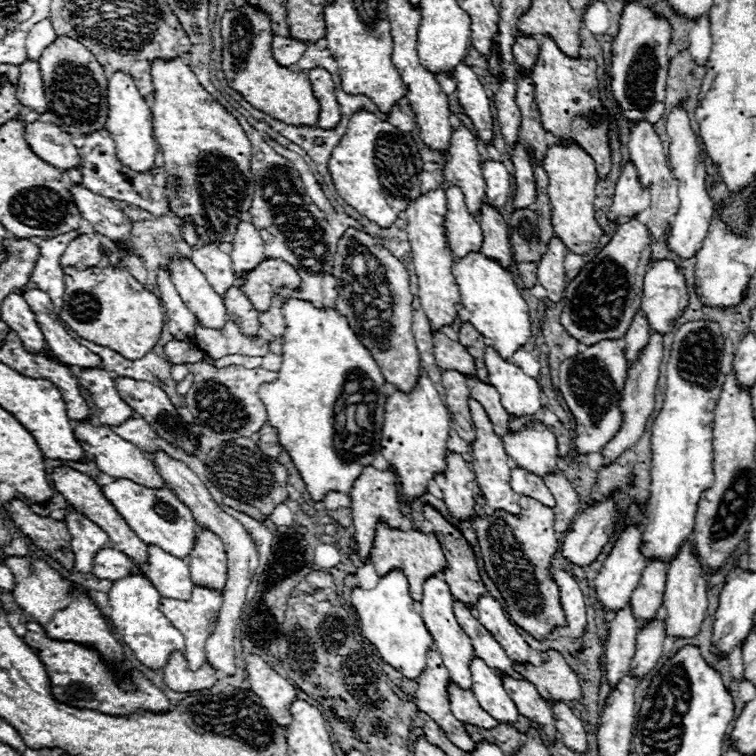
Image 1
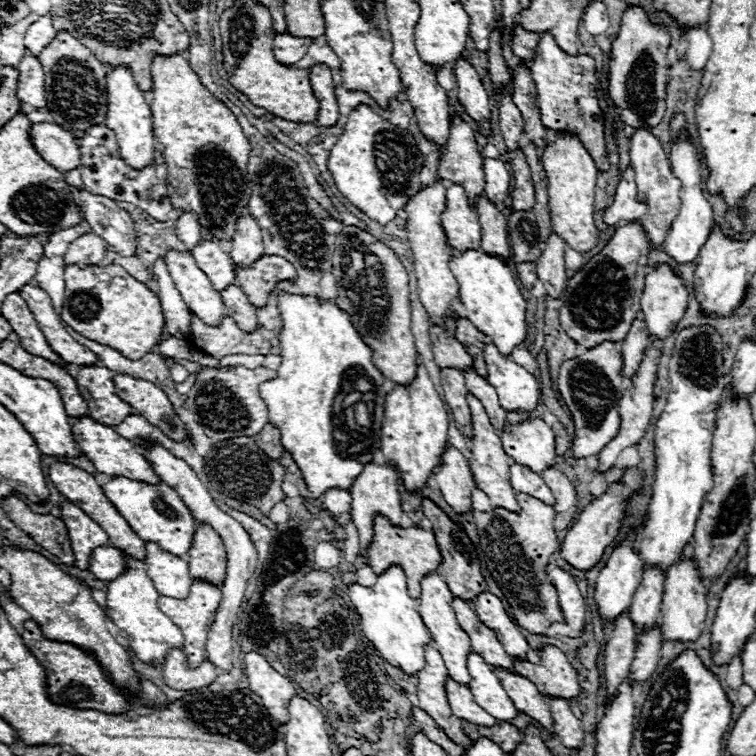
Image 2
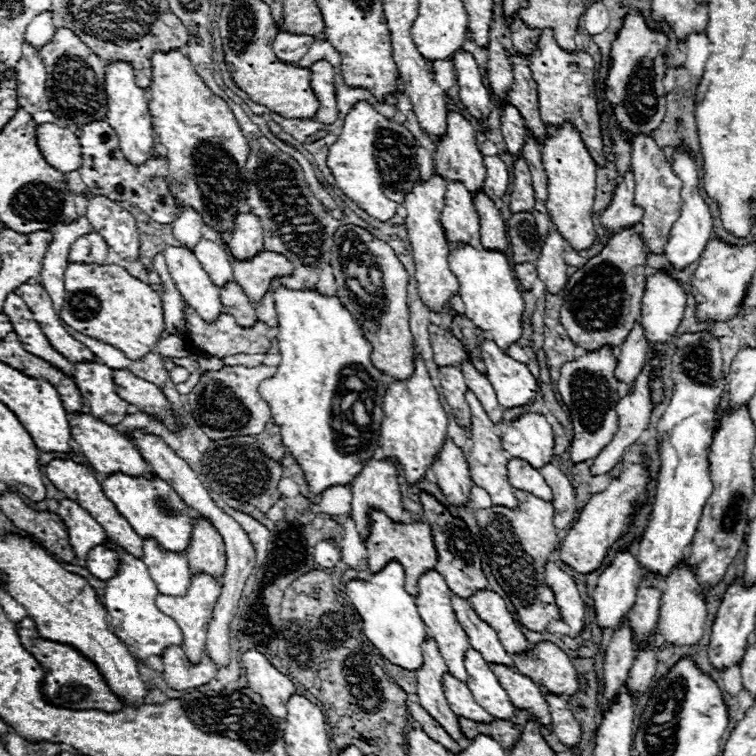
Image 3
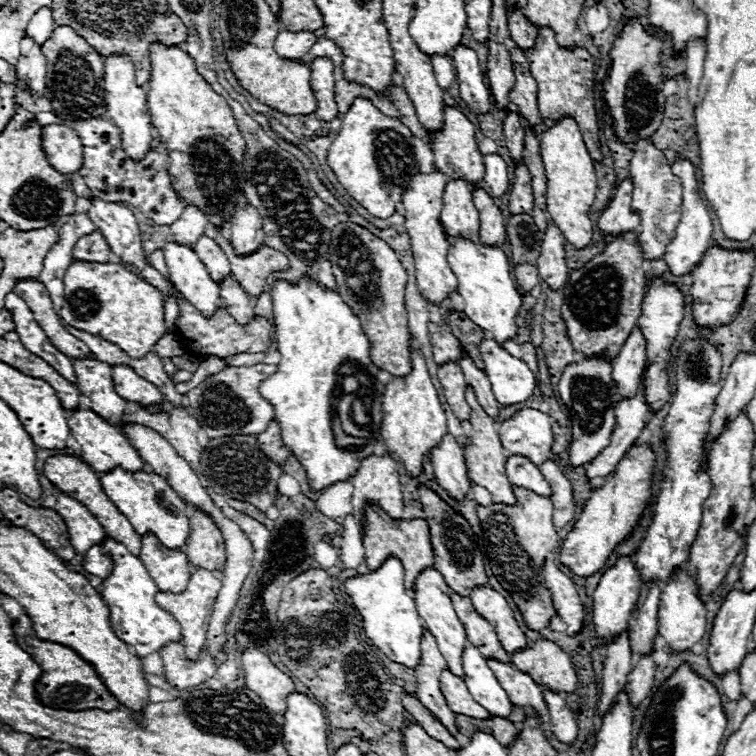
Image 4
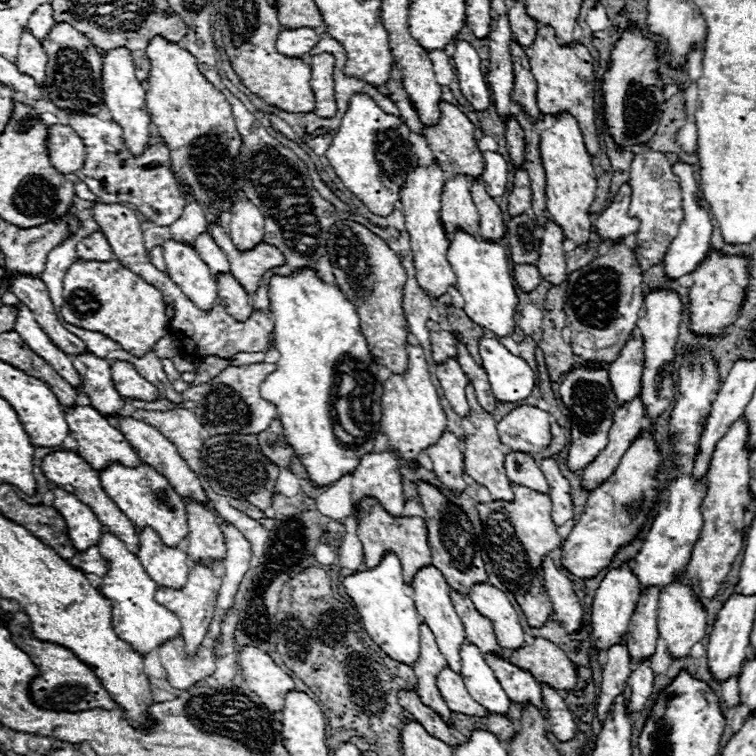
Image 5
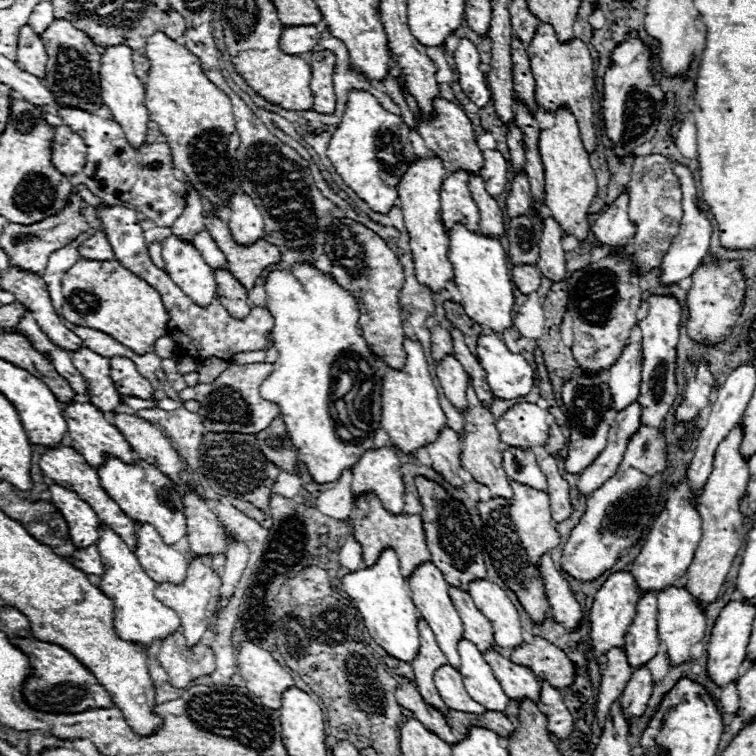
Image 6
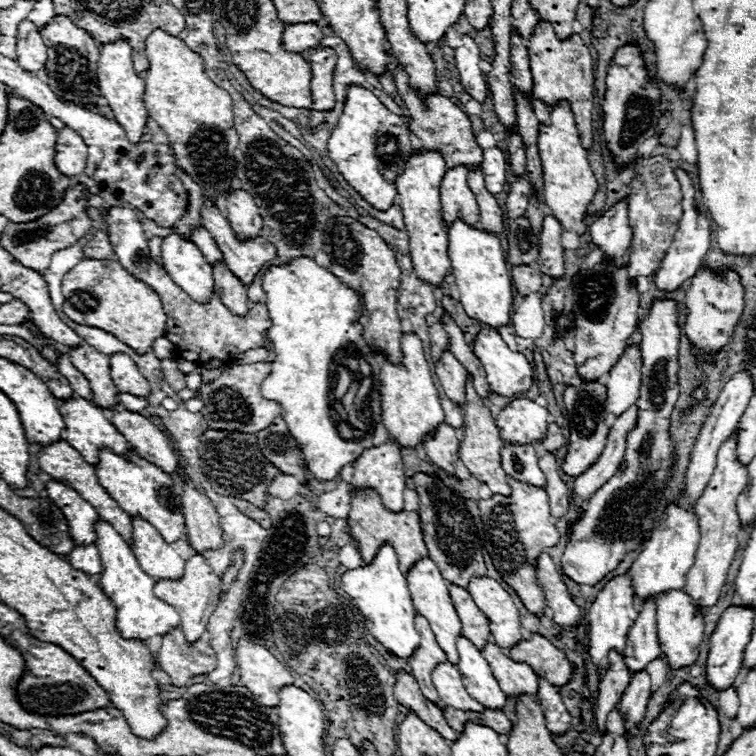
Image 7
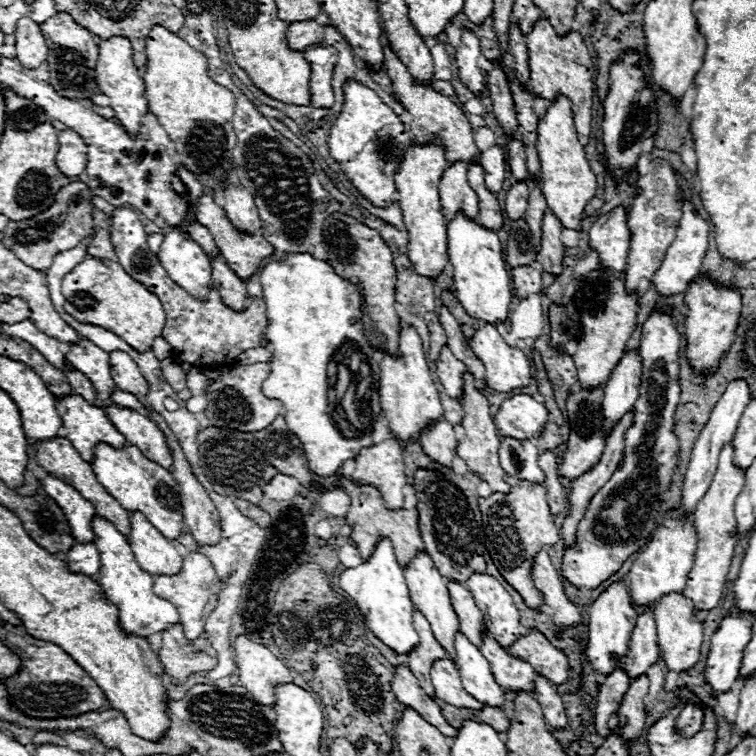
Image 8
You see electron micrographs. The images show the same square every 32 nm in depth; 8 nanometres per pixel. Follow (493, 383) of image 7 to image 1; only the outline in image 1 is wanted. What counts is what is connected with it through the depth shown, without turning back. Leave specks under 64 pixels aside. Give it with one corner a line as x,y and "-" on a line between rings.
486,348
484,362
488,368
490,384
498,390
502,406
508,414
514,414
518,418
534,416
544,406
546,400
540,384
534,378
526,376
522,368
502,360
492,348

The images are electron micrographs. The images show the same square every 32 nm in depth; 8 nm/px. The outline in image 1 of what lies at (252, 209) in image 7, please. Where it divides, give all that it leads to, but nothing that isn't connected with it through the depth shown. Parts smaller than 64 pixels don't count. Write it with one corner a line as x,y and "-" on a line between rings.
252,222
238,224
230,258
234,260
234,272
238,280
242,278
242,272
250,272
250,268
256,268
264,260
264,246

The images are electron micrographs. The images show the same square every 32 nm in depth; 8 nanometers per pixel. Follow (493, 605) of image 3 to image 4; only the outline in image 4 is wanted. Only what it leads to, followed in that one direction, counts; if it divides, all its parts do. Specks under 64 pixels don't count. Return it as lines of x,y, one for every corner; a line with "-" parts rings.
482,586
470,594
470,602
474,604
474,608
478,608
480,616
486,616
486,620
494,624
496,636
506,652
518,652
518,648
526,648
528,640
502,594
488,586

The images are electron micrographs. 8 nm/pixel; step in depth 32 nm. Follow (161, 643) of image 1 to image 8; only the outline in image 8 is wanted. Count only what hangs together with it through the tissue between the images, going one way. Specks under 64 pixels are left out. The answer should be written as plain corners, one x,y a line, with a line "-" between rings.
96,516
94,522
92,522
92,530
96,534
94,538
94,546
98,548
100,552
100,562
102,562
102,568
100,568
100,578
98,578
98,584
102,586
106,598
118,608
118,618
120,618
120,628
128,634
128,636
152,636
152,634
158,634
158,632
164,632
166,628
178,624
180,616
176,612
176,608
158,598
154,592
152,592
152,586
154,586
154,578
144,572
132,550
130,550
130,544
128,540
114,528
114,524
110,524
108,520

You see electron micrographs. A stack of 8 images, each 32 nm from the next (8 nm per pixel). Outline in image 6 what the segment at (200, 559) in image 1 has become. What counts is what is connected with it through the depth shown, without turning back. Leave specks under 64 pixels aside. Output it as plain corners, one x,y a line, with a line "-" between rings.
194,492
182,496
186,524
188,524
188,542
192,556
214,556
226,552
226,536
218,522
218,516
210,508
208,500
198,498

